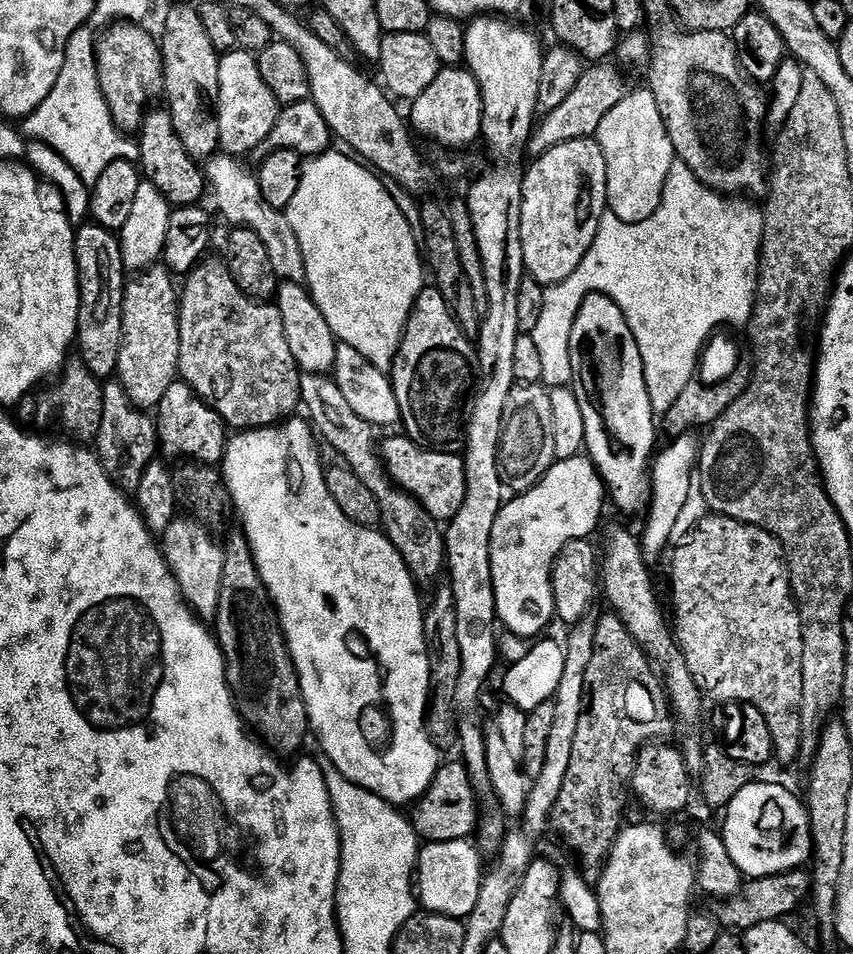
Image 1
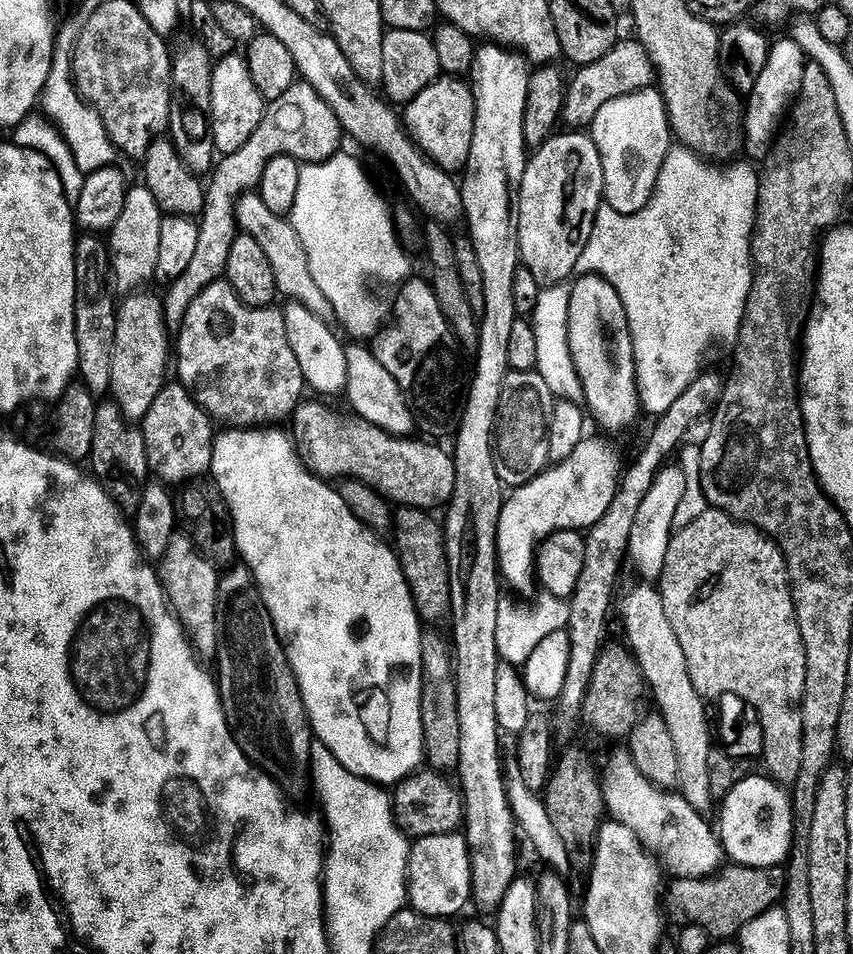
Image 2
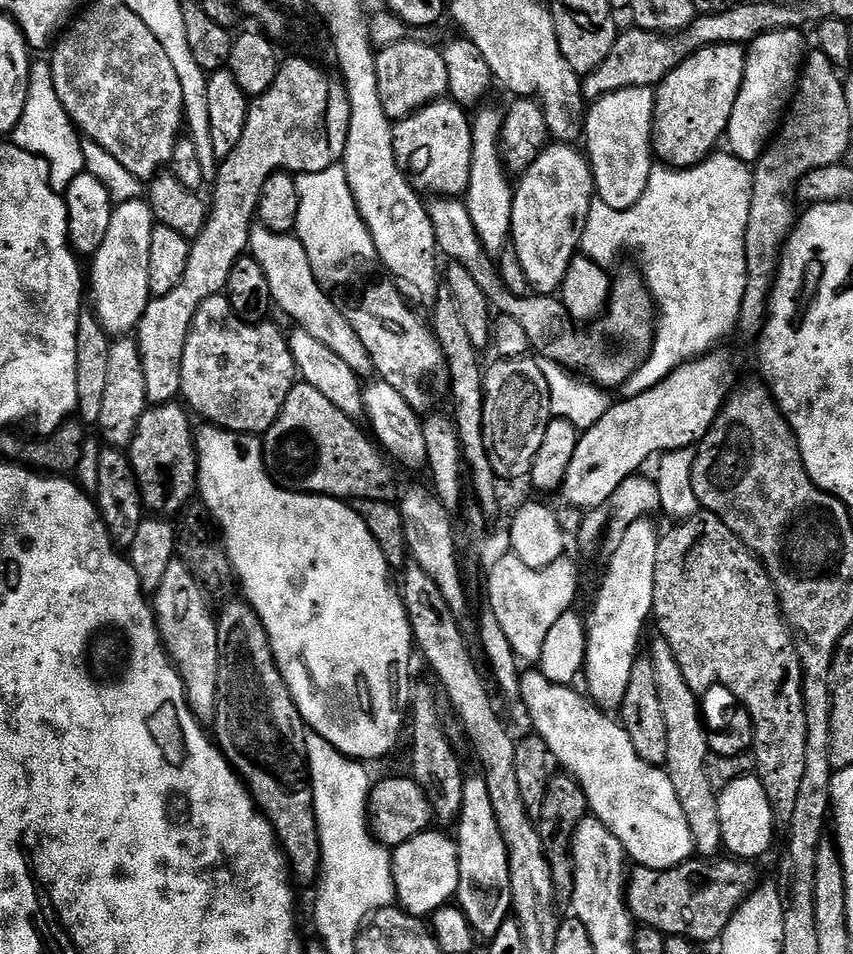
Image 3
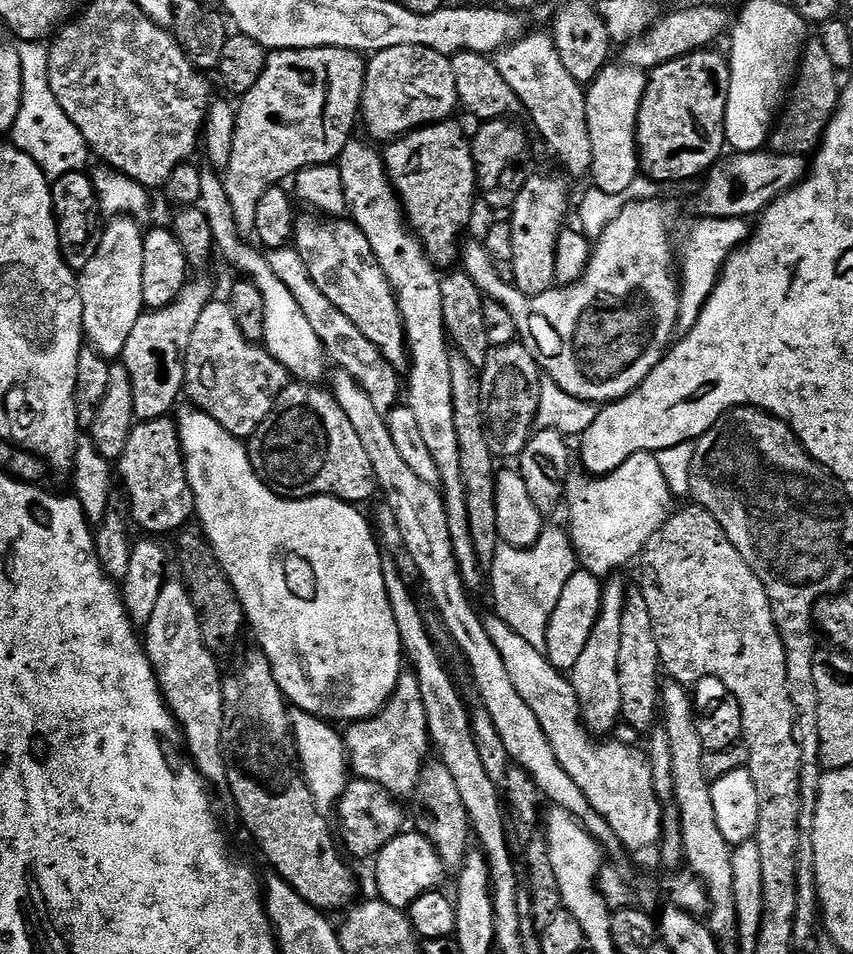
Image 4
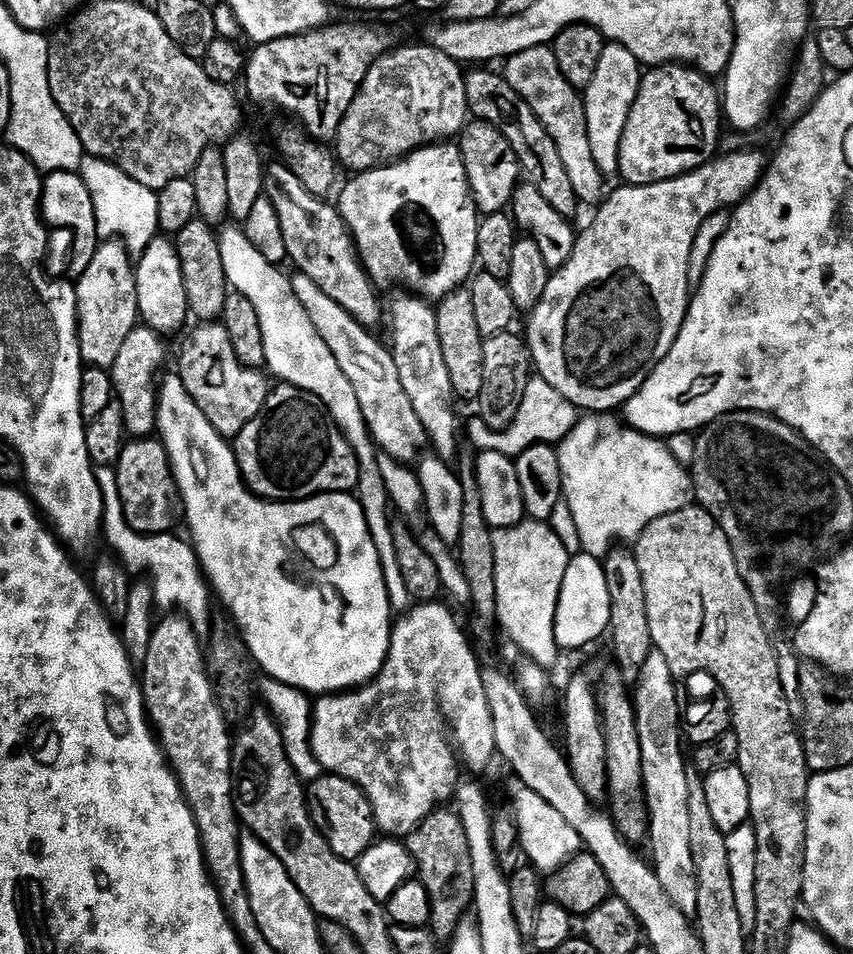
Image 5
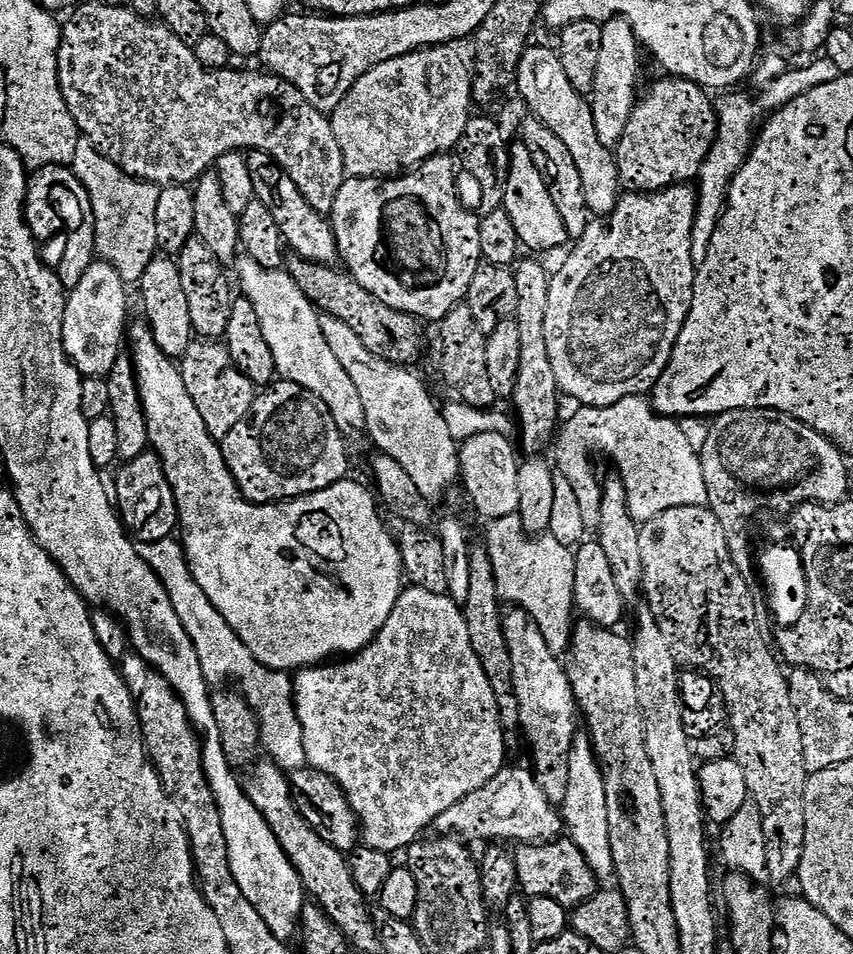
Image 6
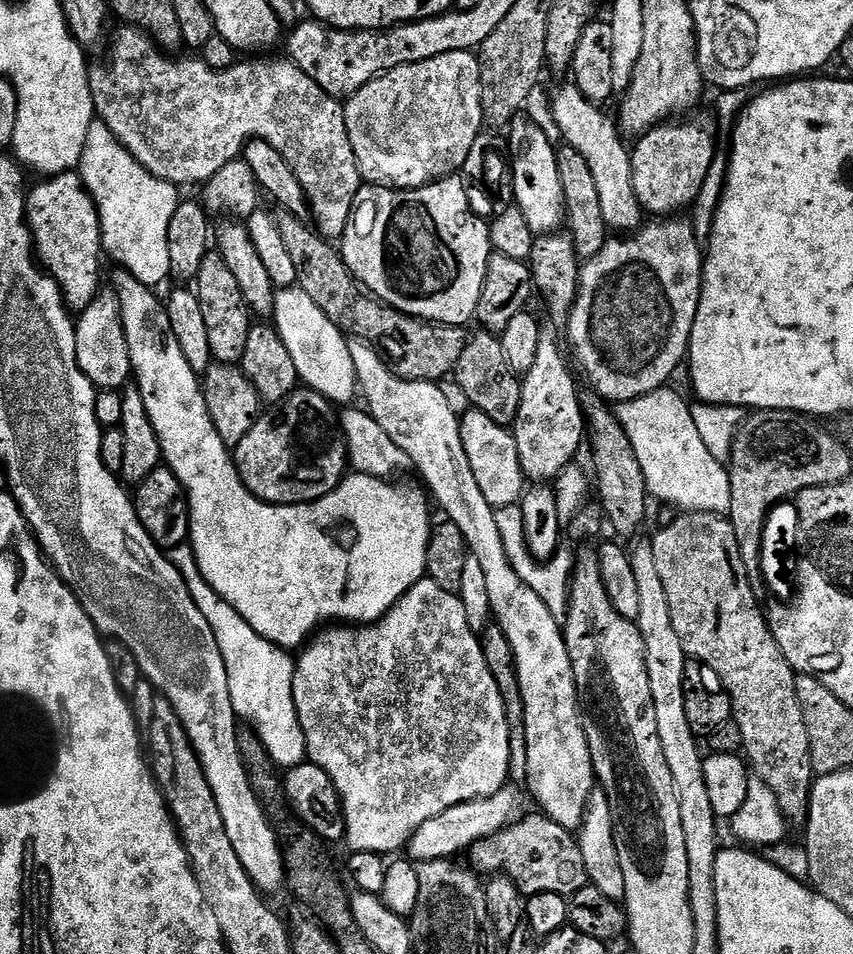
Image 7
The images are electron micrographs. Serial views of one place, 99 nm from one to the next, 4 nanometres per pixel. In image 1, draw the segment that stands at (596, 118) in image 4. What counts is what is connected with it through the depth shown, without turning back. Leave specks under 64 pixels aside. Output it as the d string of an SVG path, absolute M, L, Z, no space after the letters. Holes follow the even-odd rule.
M651 90L621 95L618 106L614 106L600 119L594 137L600 143L604 155L604 188L608 191L607 207L619 220L635 222L641 219L644 207L651 205L654 193L661 187L662 172L652 161L652 147L656 135L665 131L666 125L658 110L658 102ZM656 188L656 189L655 189ZM652 191L653 196L652 196ZM652 200L652 201L651 201ZM641 211L641 212L640 212Z

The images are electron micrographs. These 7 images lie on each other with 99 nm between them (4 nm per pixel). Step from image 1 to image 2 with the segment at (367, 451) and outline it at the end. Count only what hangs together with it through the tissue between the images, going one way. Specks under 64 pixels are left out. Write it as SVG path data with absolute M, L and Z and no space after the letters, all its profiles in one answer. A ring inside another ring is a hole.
M400 510L394 516L394 551L400 560L402 574L410 586L416 613L428 626L440 624L452 614L450 594L450 574L448 573L448 550L444 538L444 528L432 517L428 510Z

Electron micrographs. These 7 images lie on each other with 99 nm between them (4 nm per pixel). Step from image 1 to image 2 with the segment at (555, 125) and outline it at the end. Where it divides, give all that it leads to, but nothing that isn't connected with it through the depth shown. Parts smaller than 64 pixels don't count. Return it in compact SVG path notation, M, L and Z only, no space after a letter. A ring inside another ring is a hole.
M632 38L632 40L621 39L613 46L606 55L598 58L598 62L590 62L583 65L579 69L580 72L573 78L572 82L567 85L566 95L564 98L564 114L562 117L563 123L572 130L587 129L598 114L598 110L602 110L602 106L606 106L606 102L614 102L614 98L622 98L626 94L634 94L641 92L647 88L653 87L657 83L658 77L656 75L656 67L652 65L650 54L644 45L640 43L639 39Z

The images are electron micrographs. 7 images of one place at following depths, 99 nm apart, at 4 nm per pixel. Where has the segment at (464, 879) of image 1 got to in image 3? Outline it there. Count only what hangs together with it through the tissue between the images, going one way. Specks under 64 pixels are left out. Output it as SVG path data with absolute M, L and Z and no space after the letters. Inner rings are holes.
M429 830L402 842L392 852L392 878L399 907L411 916L431 917L439 908L453 903L458 890L458 850L451 835Z

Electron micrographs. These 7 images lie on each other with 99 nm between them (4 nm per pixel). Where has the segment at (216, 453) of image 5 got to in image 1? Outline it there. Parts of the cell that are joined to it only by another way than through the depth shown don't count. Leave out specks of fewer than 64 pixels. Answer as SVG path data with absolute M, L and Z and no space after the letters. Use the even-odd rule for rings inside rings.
M301 418L289 419L287 422L281 422L270 428L254 428L251 430L241 431L239 434L233 435L228 441L227 448L224 449L224 459L222 461L222 475L224 478L224 485L228 487L228 493L232 499L232 507L235 515L240 515L242 525L242 531L248 538L248 545L252 548L254 554L254 562L258 566L258 574L262 578L264 588L268 591L268 597L271 598L273 605L278 609L278 615L280 618L280 629L284 632L284 640L288 643L288 652L292 655L292 661L296 667L296 673L300 679L300 685L302 686L302 694L304 695L304 701L306 702L306 710L308 711L308 722L311 731L314 733L314 740L320 743L320 748L325 752L327 763L333 764L337 772L341 772L342 775L347 778L350 782L354 782L358 786L362 786L366 790L370 790L374 794L378 794L378 798L382 798L387 804L393 806L411 806L416 803L417 800L423 796L425 790L432 785L433 780L436 779L436 772L442 766L442 759L440 760L440 752L436 749L437 741L433 737L428 735L428 729L426 727L426 717L428 714L428 702L430 699L430 693L432 690L432 683L430 682L430 672L428 670L428 655L424 652L424 608L422 607L422 600L420 604L420 596L416 593L418 588L417 581L413 580L410 570L406 566L406 562L402 562L402 554L398 554L398 550L388 541L387 536L384 535L383 531L380 530L365 530L362 526L358 526L354 522L350 522L350 518L346 518L346 514L342 514L342 510L338 510L338 502L334 502L334 498L330 498L330 490L326 486L324 481L324 473L326 471L325 465L320 465L320 452L316 449L318 445L317 437L314 435L314 429L307 419Z

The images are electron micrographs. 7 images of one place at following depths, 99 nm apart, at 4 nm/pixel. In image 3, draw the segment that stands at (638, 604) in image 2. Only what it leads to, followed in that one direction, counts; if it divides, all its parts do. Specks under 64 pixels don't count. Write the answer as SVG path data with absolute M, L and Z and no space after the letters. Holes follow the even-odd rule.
M662 638L652 644L650 659L654 668L654 682L658 688L658 698L662 702L662 718L666 718L666 742L668 743L668 763L666 771L670 782L674 782L674 794L682 802L682 814L690 825L690 834L696 847L695 855L712 858L721 851L724 839L718 818L718 792L710 786L706 778L704 761L708 759L708 733L704 731L702 704L697 693L682 678L682 670L674 658L674 650Z

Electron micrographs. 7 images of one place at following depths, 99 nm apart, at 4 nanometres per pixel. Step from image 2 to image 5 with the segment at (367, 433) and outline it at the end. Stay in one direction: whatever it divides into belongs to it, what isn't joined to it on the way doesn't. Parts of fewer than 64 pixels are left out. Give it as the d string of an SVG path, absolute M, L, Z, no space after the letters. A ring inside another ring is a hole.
M277 383L268 393L264 405L234 437L234 451L246 485L261 500L291 502L321 496L323 492L355 493L360 485L360 460L347 440L345 429L339 428L326 406L314 394L293 384Z

